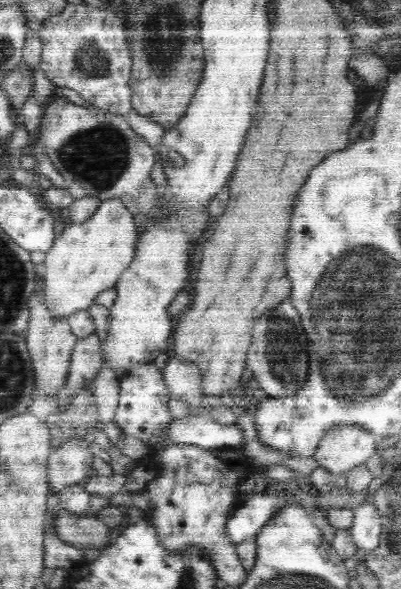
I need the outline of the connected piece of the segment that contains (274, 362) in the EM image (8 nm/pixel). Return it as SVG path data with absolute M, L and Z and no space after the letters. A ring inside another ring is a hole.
M284 300L254 322L251 344L246 353L246 367L253 372L258 387L264 389L268 396L278 400L292 397L309 378L311 348L298 310L290 300Z

